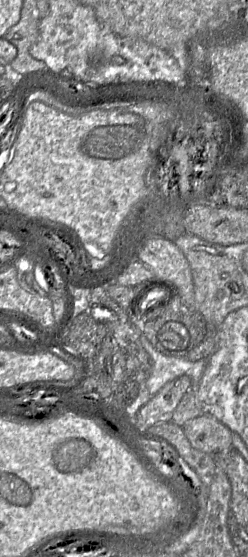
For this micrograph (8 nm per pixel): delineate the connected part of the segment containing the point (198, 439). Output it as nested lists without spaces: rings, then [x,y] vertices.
[[[202,414],[182,426],[192,447],[205,453],[232,448],[232,431],[215,417]]]

